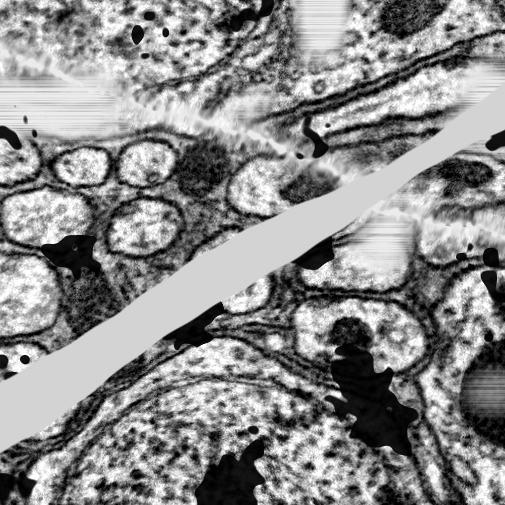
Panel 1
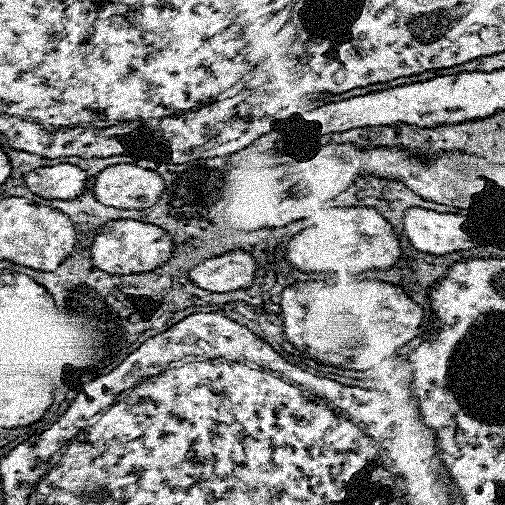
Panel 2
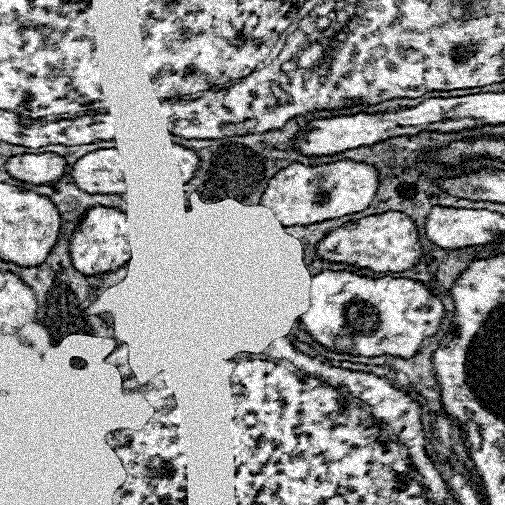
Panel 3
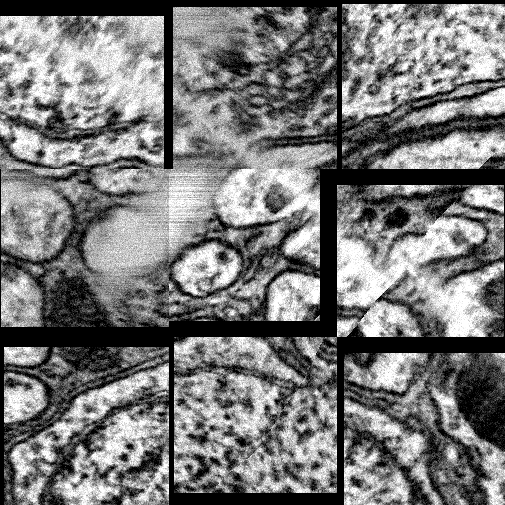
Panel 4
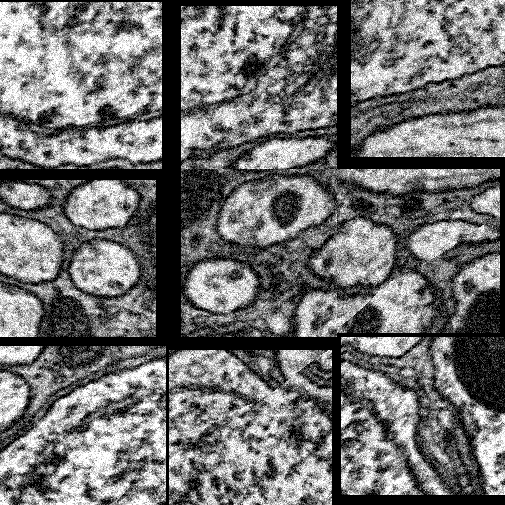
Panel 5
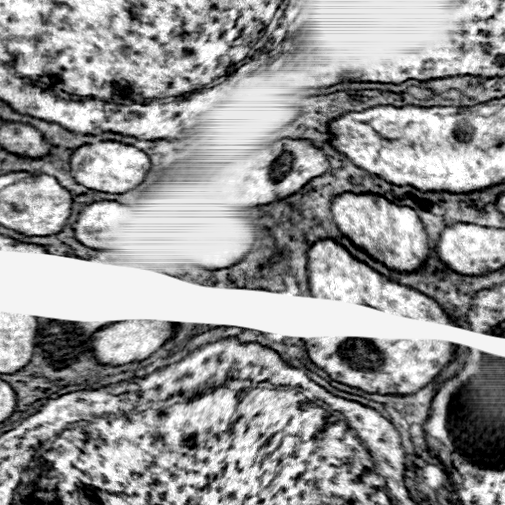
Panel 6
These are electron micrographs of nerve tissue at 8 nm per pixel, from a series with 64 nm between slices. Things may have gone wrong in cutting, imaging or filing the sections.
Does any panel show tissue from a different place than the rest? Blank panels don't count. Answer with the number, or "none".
none

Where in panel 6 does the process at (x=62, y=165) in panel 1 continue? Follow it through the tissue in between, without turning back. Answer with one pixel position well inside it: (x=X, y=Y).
(x=26, y=141)

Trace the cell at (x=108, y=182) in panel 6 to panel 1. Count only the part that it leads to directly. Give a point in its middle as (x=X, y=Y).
(x=145, y=163)

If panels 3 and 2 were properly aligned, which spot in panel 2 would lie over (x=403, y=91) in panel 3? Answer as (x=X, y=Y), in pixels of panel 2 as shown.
(x=376, y=76)

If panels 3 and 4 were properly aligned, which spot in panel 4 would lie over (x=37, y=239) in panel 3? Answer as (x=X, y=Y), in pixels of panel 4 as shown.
(x=47, y=237)

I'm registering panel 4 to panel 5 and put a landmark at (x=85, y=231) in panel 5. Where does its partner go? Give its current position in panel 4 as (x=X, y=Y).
(x=102, y=198)

